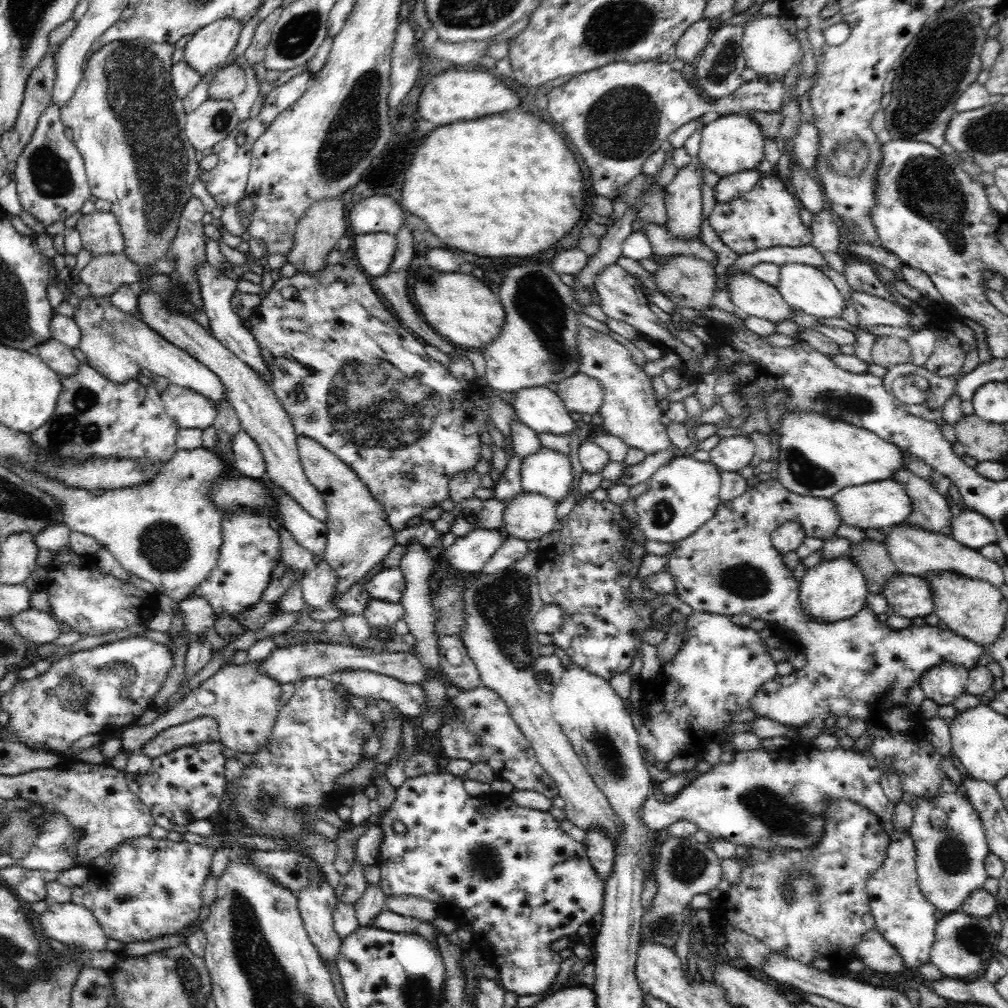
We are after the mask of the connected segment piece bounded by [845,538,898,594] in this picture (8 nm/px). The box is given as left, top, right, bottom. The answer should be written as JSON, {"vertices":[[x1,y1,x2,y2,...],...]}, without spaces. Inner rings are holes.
{"vertices":[[868,538,860,542,849,542,845,556,860,567,867,590,872,594,881,594,887,584,886,580,898,571,884,544]]}

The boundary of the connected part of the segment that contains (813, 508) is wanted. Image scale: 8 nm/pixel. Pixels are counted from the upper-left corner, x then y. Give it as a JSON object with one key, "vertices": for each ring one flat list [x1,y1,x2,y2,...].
{"vertices":[[776,479,766,480,766,482,759,482,754,487,748,487,746,491,742,492,741,496,734,498,730,501,722,501,721,504,718,504,716,507,715,516,712,516,712,519,709,519,702,527,699,527,693,534,690,534,687,538,683,540,670,543,672,549,669,552,665,553,667,560,662,568,662,571,670,573,673,582,673,592,678,599,683,603,686,603,691,609,692,612,706,612,710,614,724,614,729,617,734,616,734,614,750,614,750,616,758,620,764,620,767,622,774,622,776,626,780,626,782,630,786,628,788,630,787,634,796,634,800,638,800,642,804,644,806,648,806,658,807,664,801,669,794,670,789,675,779,675,777,674,764,682,756,692,754,696,748,700,748,708,752,710,758,717,768,717,770,720,775,720,780,722,780,724,792,725,793,727,802,726,806,722,812,722,812,720,825,720,828,716,850,716,850,718,860,718,864,720,867,724,866,734,870,735,874,739,874,743,869,746,869,751,872,753,872,756,877,760,877,763,880,767,890,768,895,770,901,776,901,785,903,789,913,796,924,796,924,798,935,797,938,794,938,786,940,786,940,780,944,778,944,769,942,769,942,761,940,761,941,754,928,742,925,738,923,727,922,727,922,715,918,713,917,715,910,715,908,711,908,704,906,704,906,694,907,688,914,686,916,680,922,676,922,672,930,670,932,666,939,666,946,662,953,662,954,664,961,664,965,666,968,670,976,667,976,662,978,662,978,657,982,654,982,645,976,644,973,640,964,638,959,634,956,634,953,630,940,629,938,625,925,627,917,626,908,626,902,629,891,629,886,625,885,620,877,616,868,606,864,606,862,609,858,610,854,616,850,618,839,620,833,623,820,623,814,621,810,617,806,617,802,613,799,604,799,582,792,577,792,572,788,571,786,567,782,564,781,554,774,549,772,545,771,536,772,534,786,522,797,522,800,524,801,530,805,533,806,538,816,538,822,540,823,542,833,538,837,534,837,530,844,524,838,511,836,511,836,503,831,499,826,498,815,498,812,496,799,496,794,492,789,492,786,488,782,487,782,484]]}

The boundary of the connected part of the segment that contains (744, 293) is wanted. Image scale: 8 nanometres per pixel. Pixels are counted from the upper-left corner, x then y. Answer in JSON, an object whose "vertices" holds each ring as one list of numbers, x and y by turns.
{"vertices":[[734,273,725,283,730,300,742,315,769,320,775,324,792,316,777,287,758,280,750,273]]}

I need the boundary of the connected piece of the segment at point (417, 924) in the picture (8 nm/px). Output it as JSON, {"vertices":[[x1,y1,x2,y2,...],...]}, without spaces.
{"vertices":[[386,907,382,908,370,920,370,926,394,933,420,934,420,936,428,940,433,940,435,936,435,930,433,930,433,926,430,923,410,916,400,916]]}

